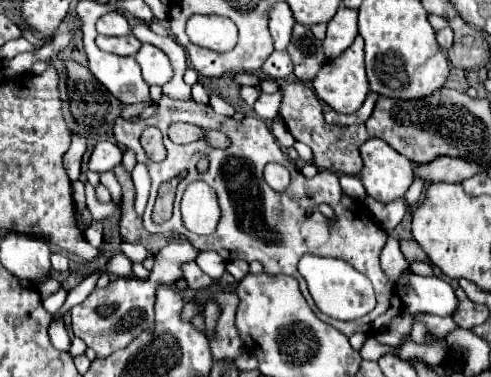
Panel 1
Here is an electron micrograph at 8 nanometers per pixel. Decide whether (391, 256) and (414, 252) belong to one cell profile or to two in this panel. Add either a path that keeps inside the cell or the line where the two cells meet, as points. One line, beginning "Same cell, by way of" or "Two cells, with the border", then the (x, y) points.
Two cells, with the border (400, 241), (401, 252), (403, 252), (405, 258), (407, 258), (407, 260), (410, 263)

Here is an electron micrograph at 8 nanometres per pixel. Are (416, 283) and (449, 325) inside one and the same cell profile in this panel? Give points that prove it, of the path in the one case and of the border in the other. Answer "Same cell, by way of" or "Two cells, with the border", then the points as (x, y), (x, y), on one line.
Two cells, with the border (414, 315), (417, 315), (419, 313), (427, 313), (437, 315), (440, 317), (452, 316)

